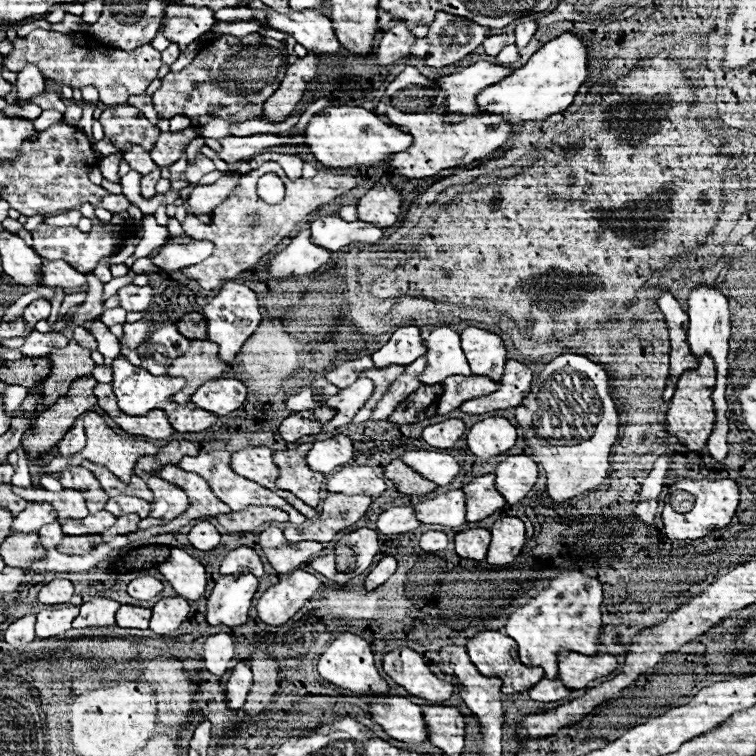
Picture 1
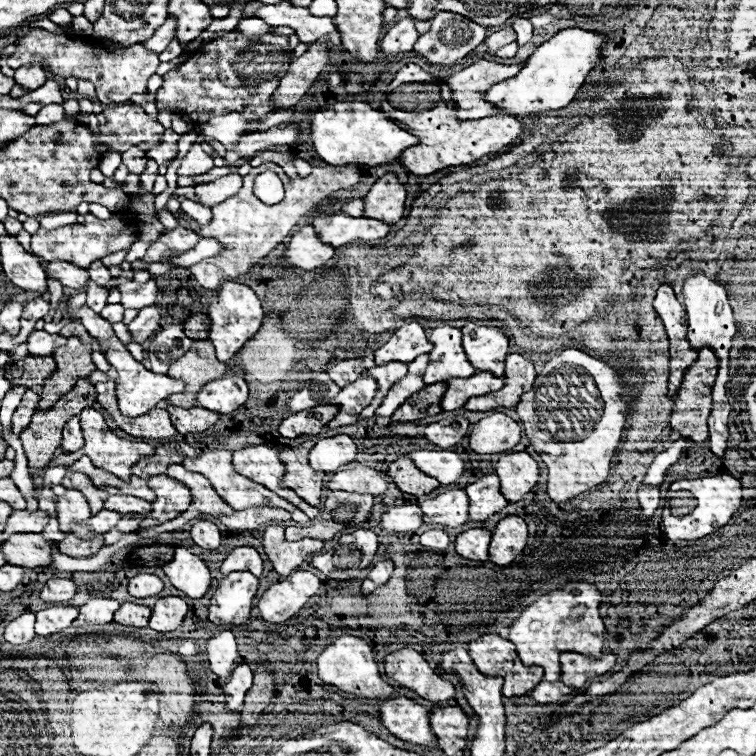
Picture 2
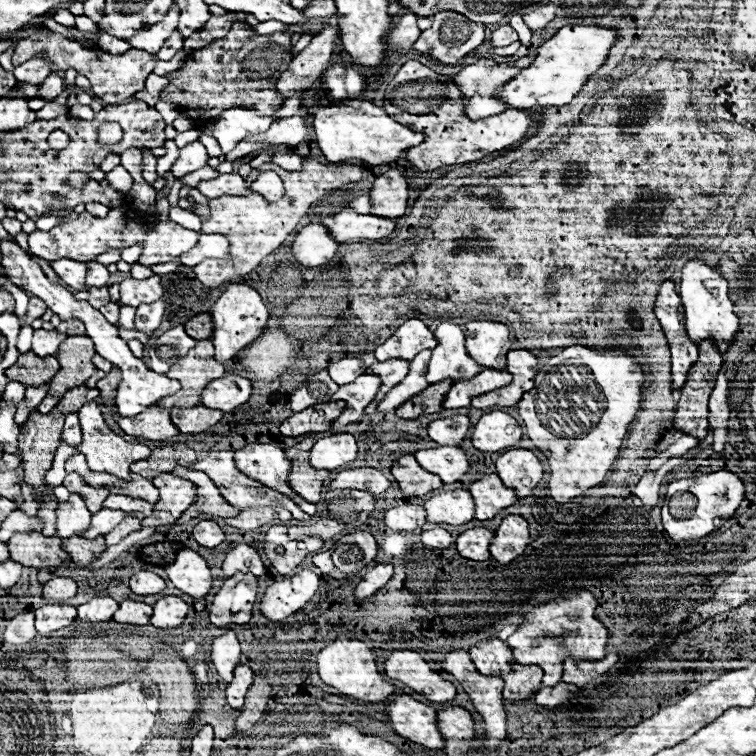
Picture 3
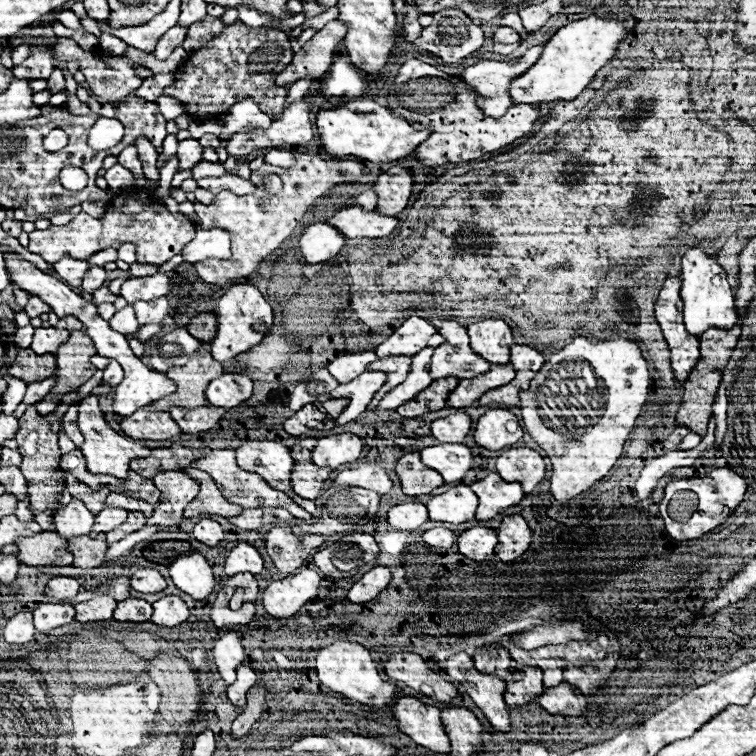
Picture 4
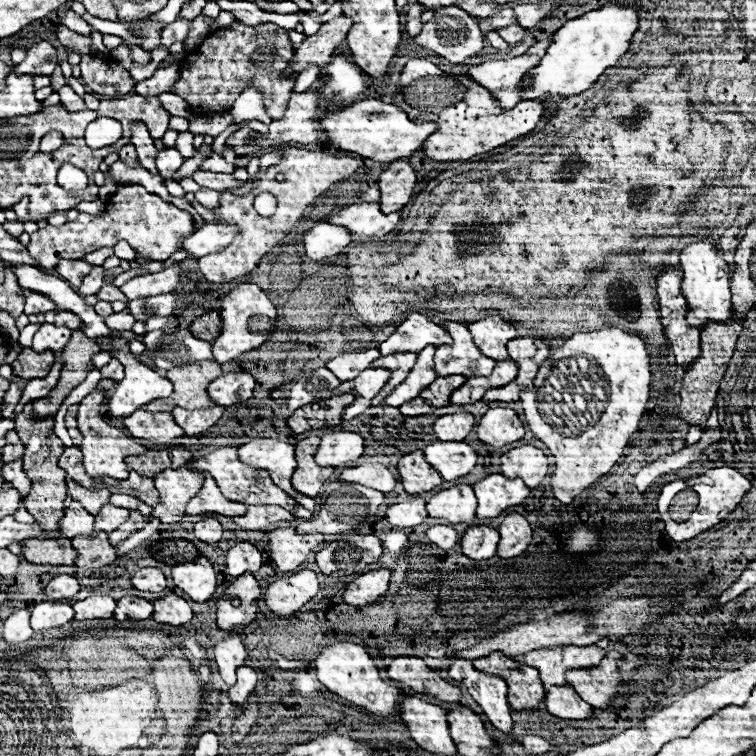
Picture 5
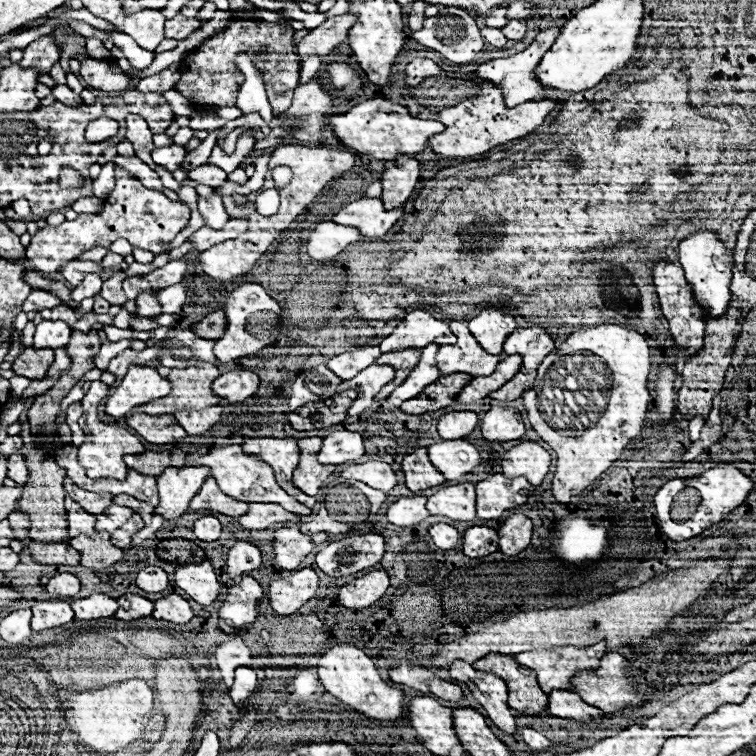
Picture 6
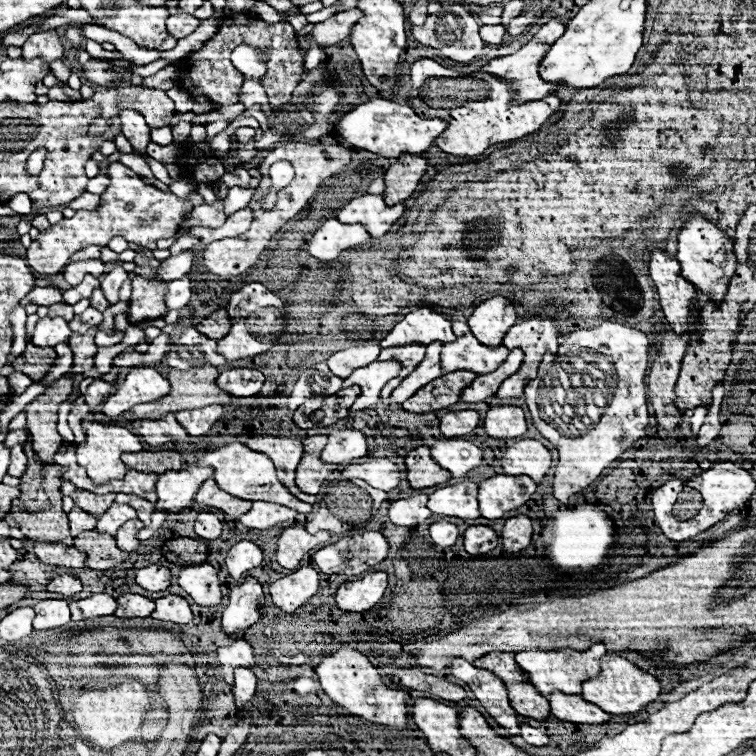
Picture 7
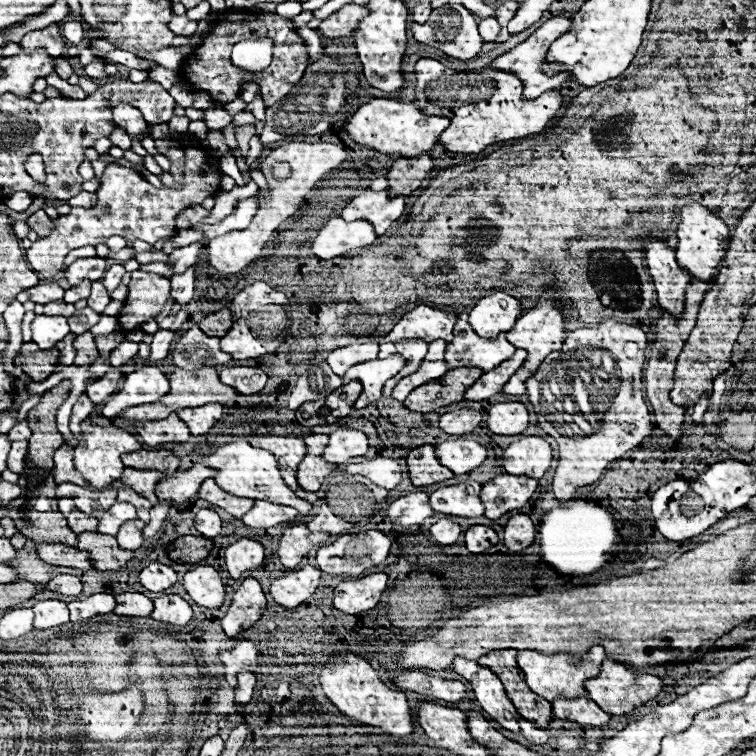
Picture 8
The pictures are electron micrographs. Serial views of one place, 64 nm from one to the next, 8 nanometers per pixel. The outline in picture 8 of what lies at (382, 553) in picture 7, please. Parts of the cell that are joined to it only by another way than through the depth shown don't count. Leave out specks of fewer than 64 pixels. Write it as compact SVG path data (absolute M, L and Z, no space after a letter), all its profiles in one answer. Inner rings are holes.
M378 530L362 534L344 534L334 544L322 546L316 552L316 562L322 572L360 576L370 566L378 566L388 558L390 538Z

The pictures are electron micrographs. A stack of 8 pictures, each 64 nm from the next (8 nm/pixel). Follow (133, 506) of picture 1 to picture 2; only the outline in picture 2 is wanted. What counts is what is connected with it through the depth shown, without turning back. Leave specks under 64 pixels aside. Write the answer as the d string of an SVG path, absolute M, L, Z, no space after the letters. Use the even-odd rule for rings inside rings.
M118 494L118 496L110 496L110 498L104 502L104 508L106 508L106 510L114 510L114 512L118 512L118 514L142 514L142 516L148 516L152 504L146 502L146 500L134 498L134 496Z

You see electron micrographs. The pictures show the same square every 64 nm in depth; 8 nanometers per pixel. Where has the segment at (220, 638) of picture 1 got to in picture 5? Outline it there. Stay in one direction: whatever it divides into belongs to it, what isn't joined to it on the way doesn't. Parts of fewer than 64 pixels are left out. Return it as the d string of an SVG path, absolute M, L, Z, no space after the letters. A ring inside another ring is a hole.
M236 634L220 640L214 646L214 660L218 664L218 670L224 678L224 682L228 686L232 686L236 682L236 668L244 666L246 660L246 648L240 642L240 638Z

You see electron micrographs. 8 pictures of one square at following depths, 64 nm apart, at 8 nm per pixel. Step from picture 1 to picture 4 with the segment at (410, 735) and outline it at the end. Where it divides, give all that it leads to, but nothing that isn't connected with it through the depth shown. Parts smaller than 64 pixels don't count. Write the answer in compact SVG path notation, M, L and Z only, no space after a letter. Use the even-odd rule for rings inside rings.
M404 696L392 706L392 714L400 732L410 736L418 746L444 754L450 752L450 742L440 720L440 708L428 706L418 698Z

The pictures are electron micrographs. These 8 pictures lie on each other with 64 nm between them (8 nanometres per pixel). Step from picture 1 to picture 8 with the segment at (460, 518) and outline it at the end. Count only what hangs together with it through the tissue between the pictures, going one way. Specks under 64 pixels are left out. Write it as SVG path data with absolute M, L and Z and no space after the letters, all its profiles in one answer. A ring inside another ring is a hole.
M470 480L456 486L442 486L430 494L430 506L438 514L478 518L484 514L484 506L480 502L480 484Z

